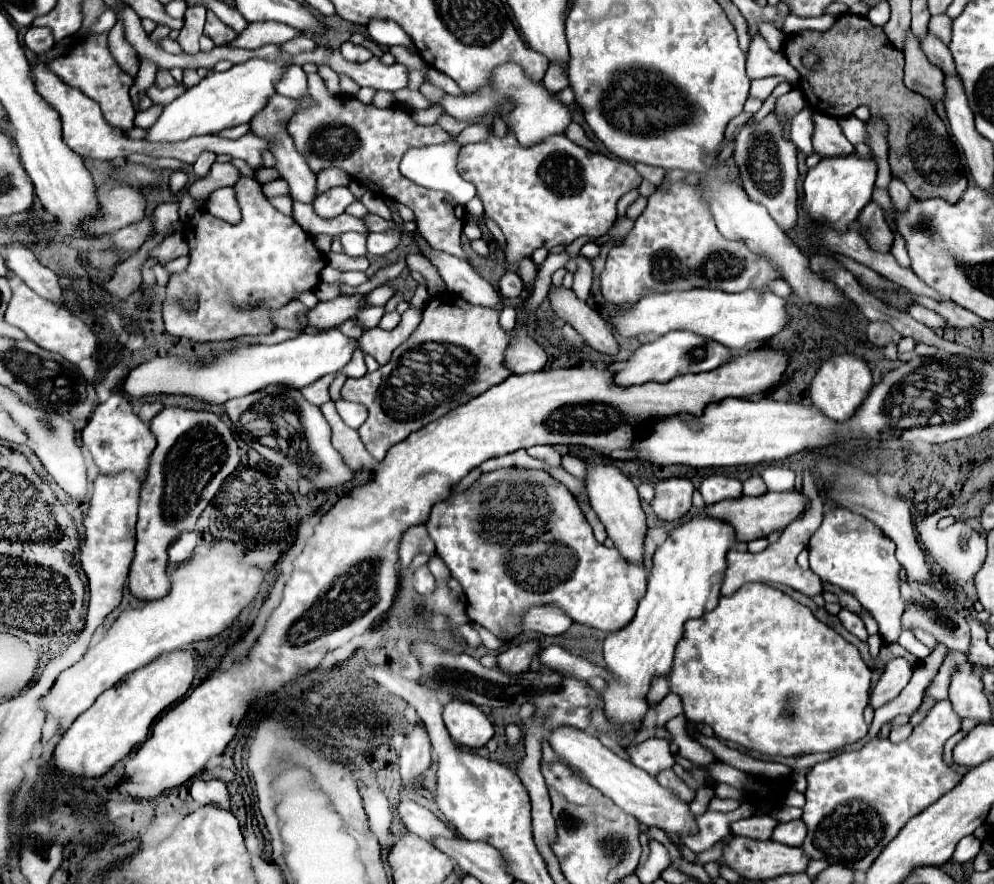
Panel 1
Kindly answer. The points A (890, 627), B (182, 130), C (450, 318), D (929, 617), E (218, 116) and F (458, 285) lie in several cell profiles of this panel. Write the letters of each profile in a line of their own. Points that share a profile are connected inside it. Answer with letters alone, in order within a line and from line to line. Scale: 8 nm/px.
A
B E
C
D
F

